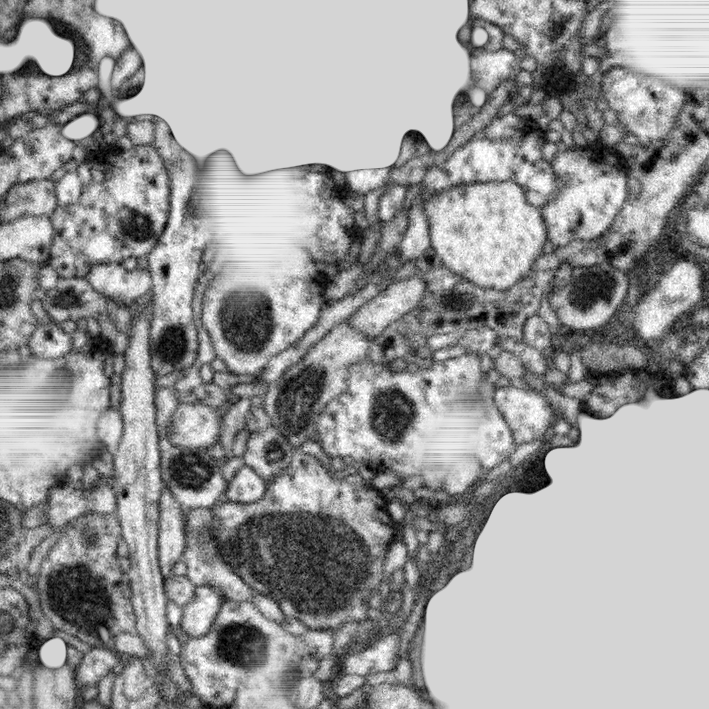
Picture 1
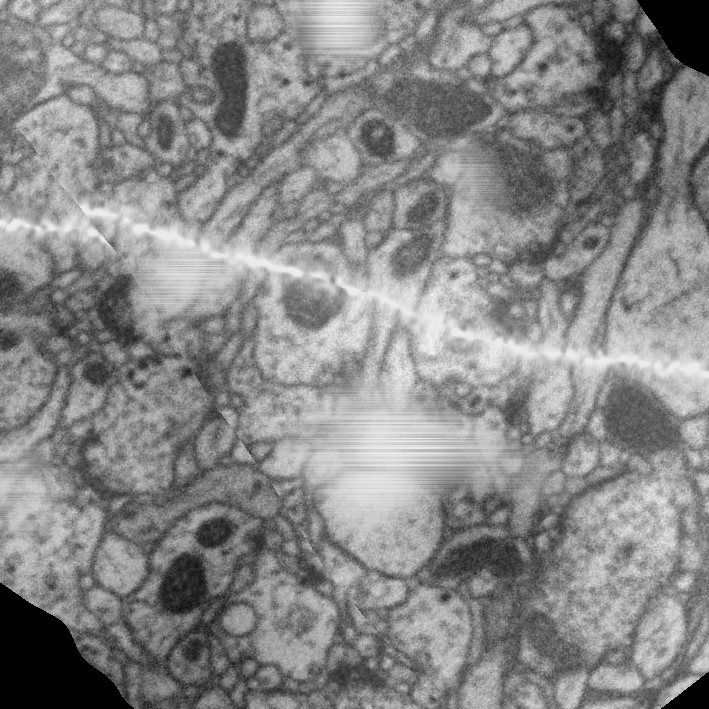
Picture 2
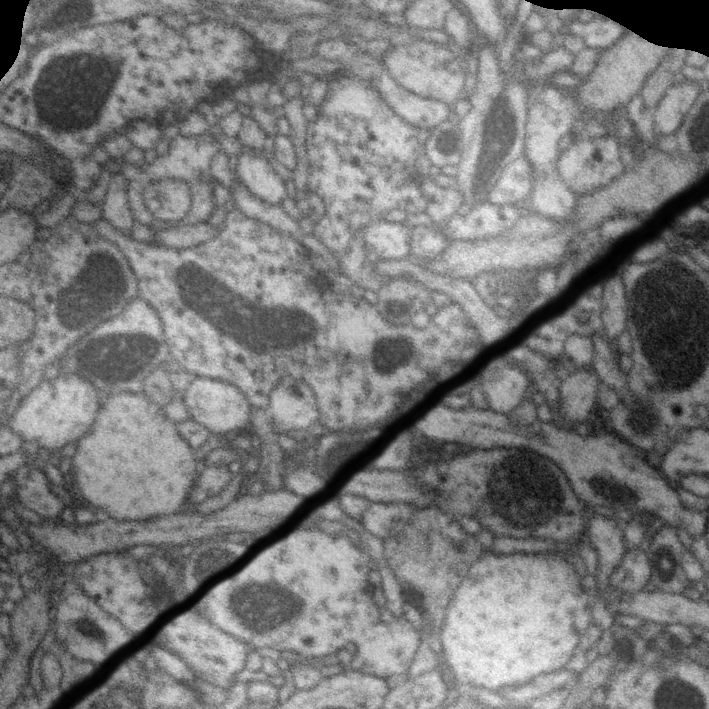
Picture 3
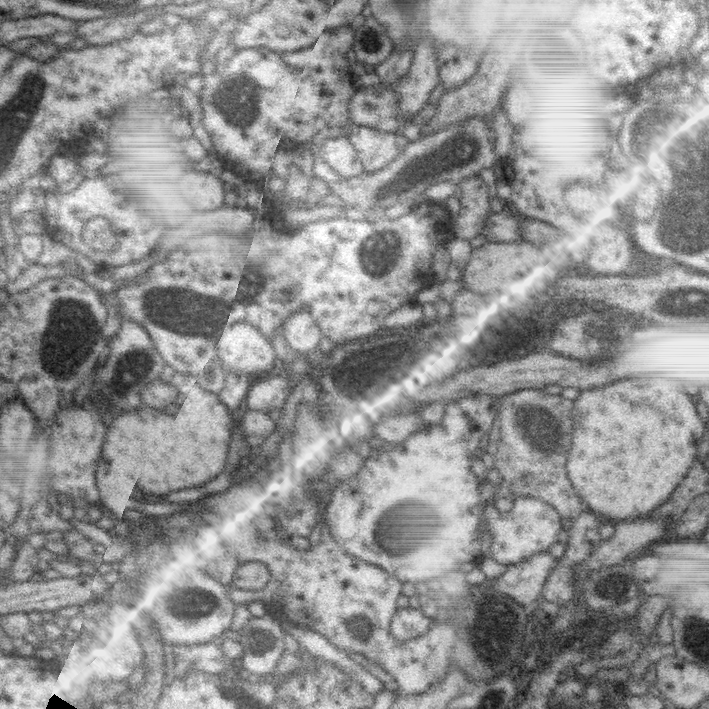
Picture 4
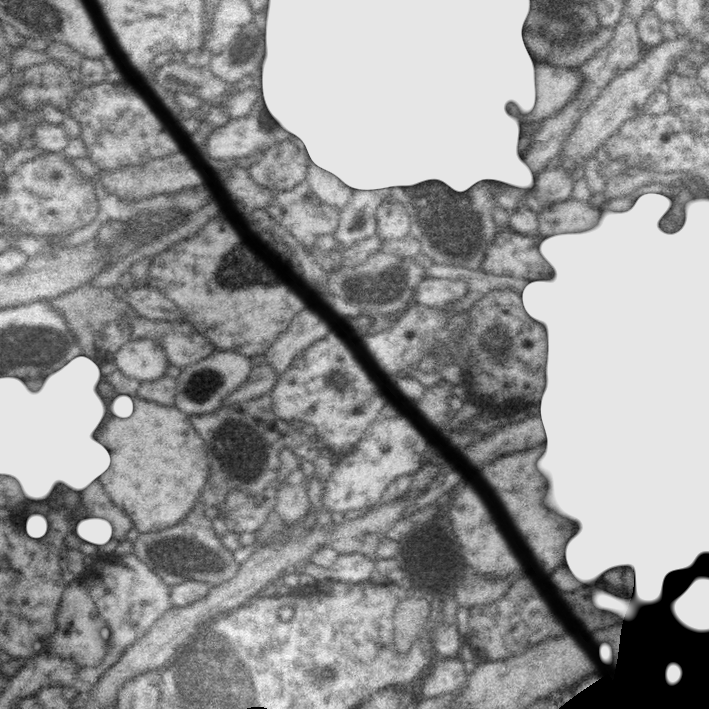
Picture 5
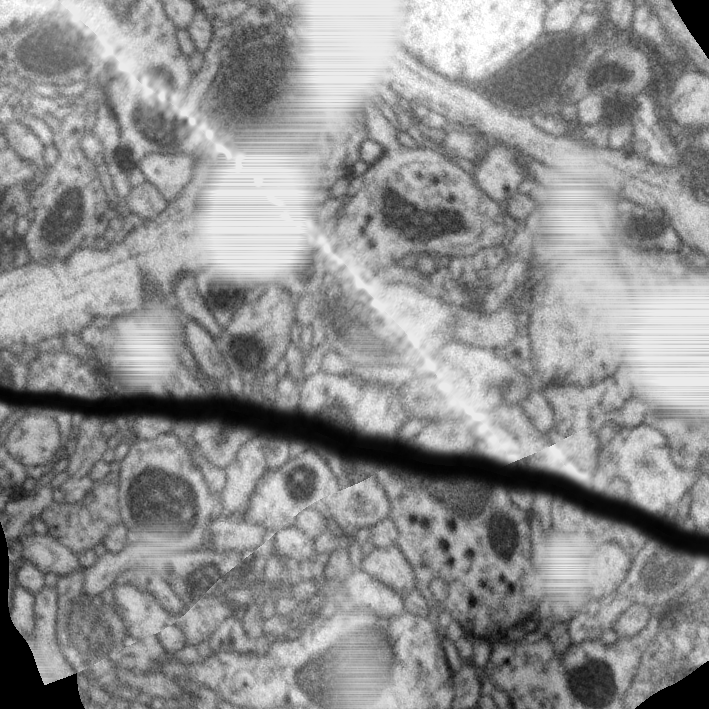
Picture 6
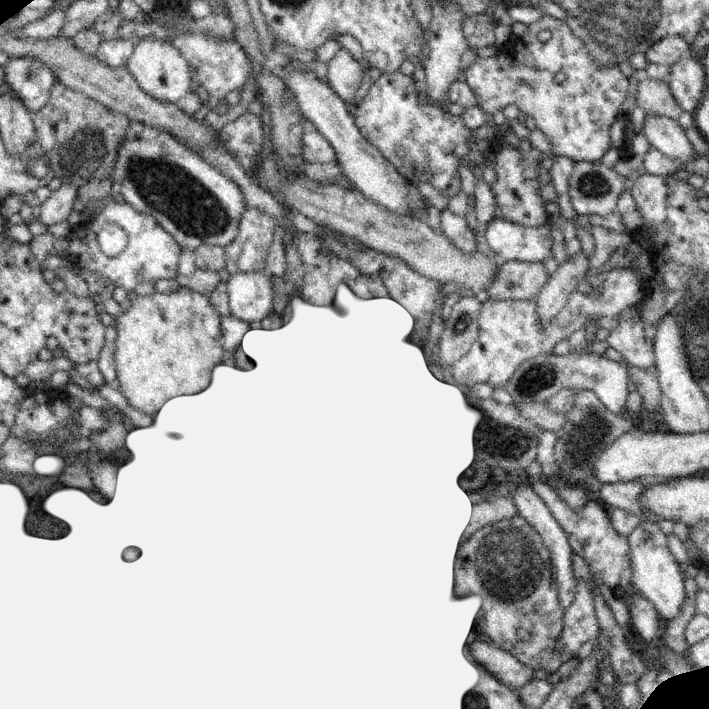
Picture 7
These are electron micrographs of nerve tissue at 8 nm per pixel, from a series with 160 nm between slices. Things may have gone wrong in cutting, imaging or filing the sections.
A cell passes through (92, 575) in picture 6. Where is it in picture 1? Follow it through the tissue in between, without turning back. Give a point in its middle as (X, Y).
(31, 238)

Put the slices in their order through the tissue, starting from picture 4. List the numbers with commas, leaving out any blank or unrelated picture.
4, 3, 7, 5, 2, 1, 6

